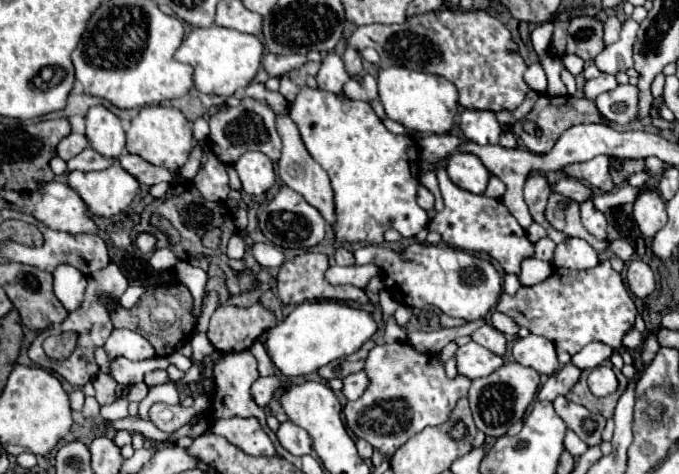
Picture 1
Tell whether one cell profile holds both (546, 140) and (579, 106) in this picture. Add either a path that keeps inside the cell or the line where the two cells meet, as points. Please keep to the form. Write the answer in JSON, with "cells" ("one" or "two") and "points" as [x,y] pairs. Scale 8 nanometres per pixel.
{"cells":"one","points":[[548,123],[567,107]]}

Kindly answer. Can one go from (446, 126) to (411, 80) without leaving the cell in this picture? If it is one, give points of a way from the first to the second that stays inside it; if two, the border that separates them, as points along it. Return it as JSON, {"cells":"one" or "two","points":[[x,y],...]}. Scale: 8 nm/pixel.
{"cells":"one","points":[[428,102]]}

